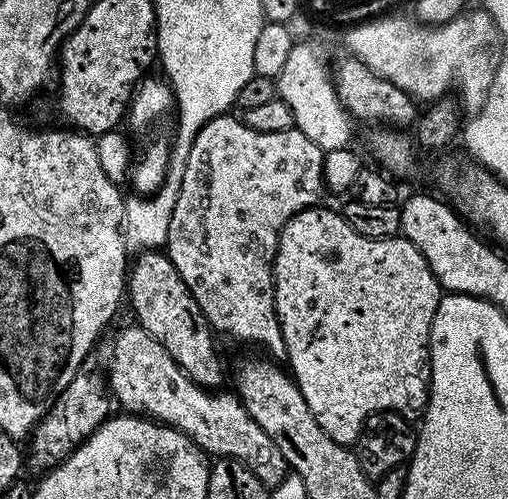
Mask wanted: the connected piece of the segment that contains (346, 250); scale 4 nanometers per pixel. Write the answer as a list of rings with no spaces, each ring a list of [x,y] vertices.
[[[312,207],[293,215],[289,223],[279,230],[275,247],[275,310],[279,316],[279,326],[283,336],[286,364],[290,376],[295,378],[301,395],[305,395],[305,403],[309,403],[309,411],[313,411],[313,419],[321,423],[321,431],[329,435],[337,443],[351,447],[359,439],[365,419],[374,413],[400,413],[408,419],[419,419],[427,412],[427,398],[431,396],[431,328],[437,315],[441,290],[439,280],[433,275],[429,263],[425,263],[425,255],[413,247],[406,237],[396,235],[385,239],[373,239],[353,231],[351,224],[343,218],[342,212],[324,207]]]

